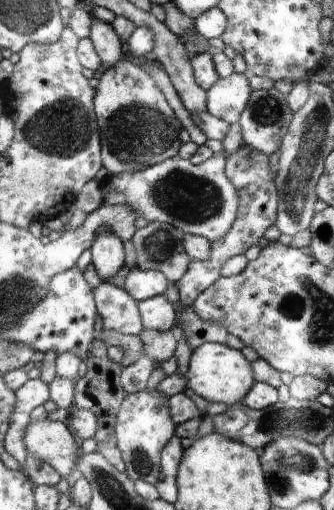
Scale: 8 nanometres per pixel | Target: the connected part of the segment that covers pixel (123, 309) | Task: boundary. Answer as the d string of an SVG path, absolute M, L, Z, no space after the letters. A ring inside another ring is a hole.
M109 282L96 287L96 301L104 331L119 331L127 336L139 336L145 328L142 325L137 301L123 288Z

